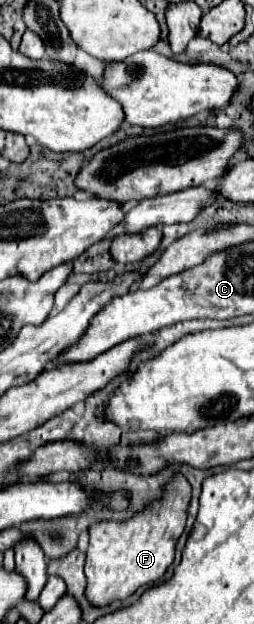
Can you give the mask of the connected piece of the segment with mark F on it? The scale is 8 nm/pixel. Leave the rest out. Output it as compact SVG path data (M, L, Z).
M176 475L166 487L164 499L152 503L146 513L124 523L96 523L90 527L90 547L86 555L86 599L92 607L106 607L114 601L128 599L138 587L158 583L168 565L174 561L176 541L184 531L186 507L190 503L190 483Z

